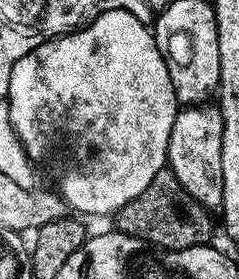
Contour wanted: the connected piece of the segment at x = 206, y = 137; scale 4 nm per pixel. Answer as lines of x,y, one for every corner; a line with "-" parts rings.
188,105
177,110
174,125
170,129
167,166
178,177
182,189
202,206
218,209
222,205
222,113
216,105

